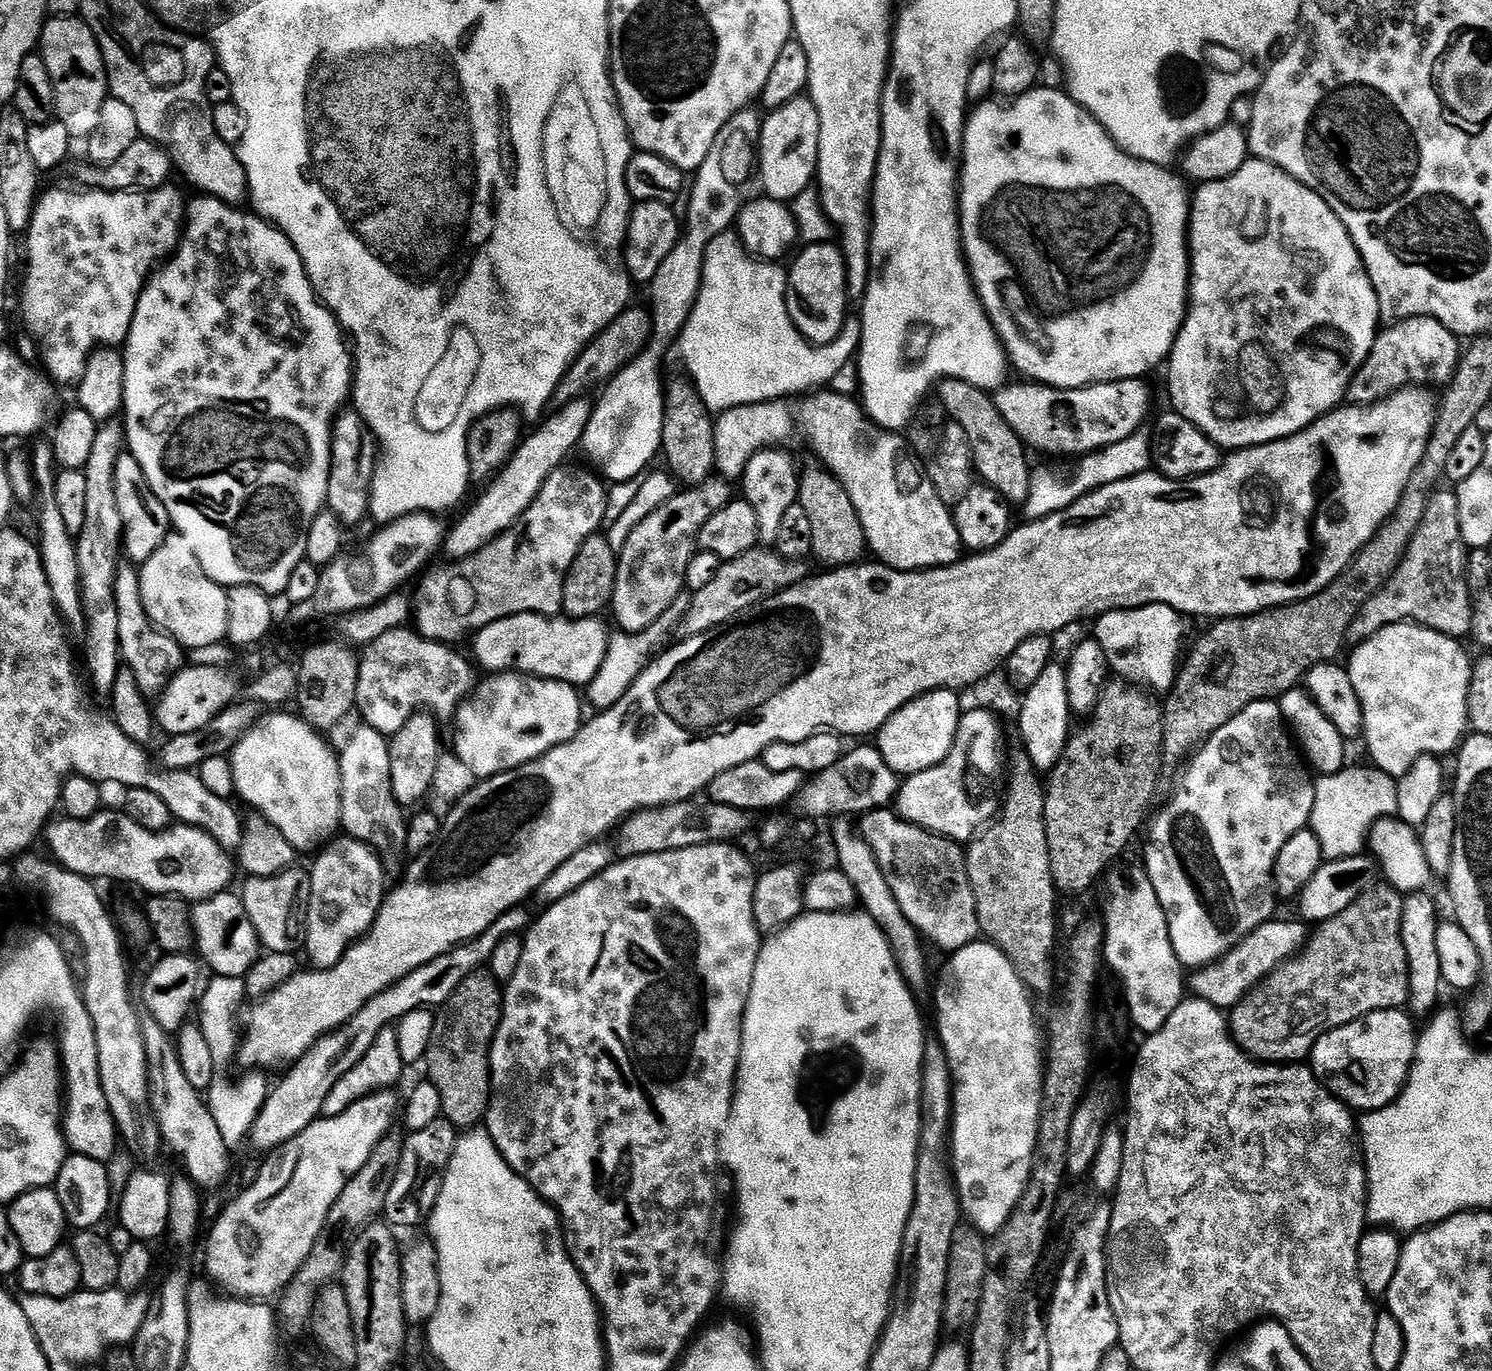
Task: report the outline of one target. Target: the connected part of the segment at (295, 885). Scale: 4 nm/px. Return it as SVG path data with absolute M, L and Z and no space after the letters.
M289 870L277 876L254 876L245 879L242 899L250 922L258 934L261 945L269 953L299 953L308 933L308 903L310 902L310 876L307 871Z

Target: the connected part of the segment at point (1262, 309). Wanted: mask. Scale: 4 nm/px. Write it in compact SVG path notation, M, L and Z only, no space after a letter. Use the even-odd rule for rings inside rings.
M1249 158L1242 170L1234 170L1234 174L1221 180L1201 183L1197 188L1200 189L1197 192L1195 189L1190 204L1190 303L1184 326L1176 336L1176 345L1166 364L1168 392L1176 407L1175 415L1207 436L1217 449L1239 450L1285 440L1345 403L1350 382L1366 362L1372 341L1381 327L1380 300L1346 226L1342 226L1334 210L1330 210L1328 203L1317 192L1295 180L1289 172L1265 160Z

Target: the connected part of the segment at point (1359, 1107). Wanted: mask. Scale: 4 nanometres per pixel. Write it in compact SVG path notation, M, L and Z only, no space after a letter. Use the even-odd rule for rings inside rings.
M1387 1008L1381 1012L1372 1012L1361 1020L1338 1026L1324 1036L1312 1047L1310 1067L1323 1087L1349 1108L1360 1114L1376 1112L1387 1104L1392 1104L1400 1096L1412 1071L1412 1061L1416 1058L1418 1032L1412 1029L1413 1017L1407 1011L1398 1008Z

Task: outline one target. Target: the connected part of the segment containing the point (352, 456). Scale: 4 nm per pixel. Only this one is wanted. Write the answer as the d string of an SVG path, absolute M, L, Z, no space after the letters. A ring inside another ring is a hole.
M348 411L341 413L333 424L330 482L325 500L327 509L346 526L356 524L369 515L371 478L378 459L376 441L367 424L359 413Z

